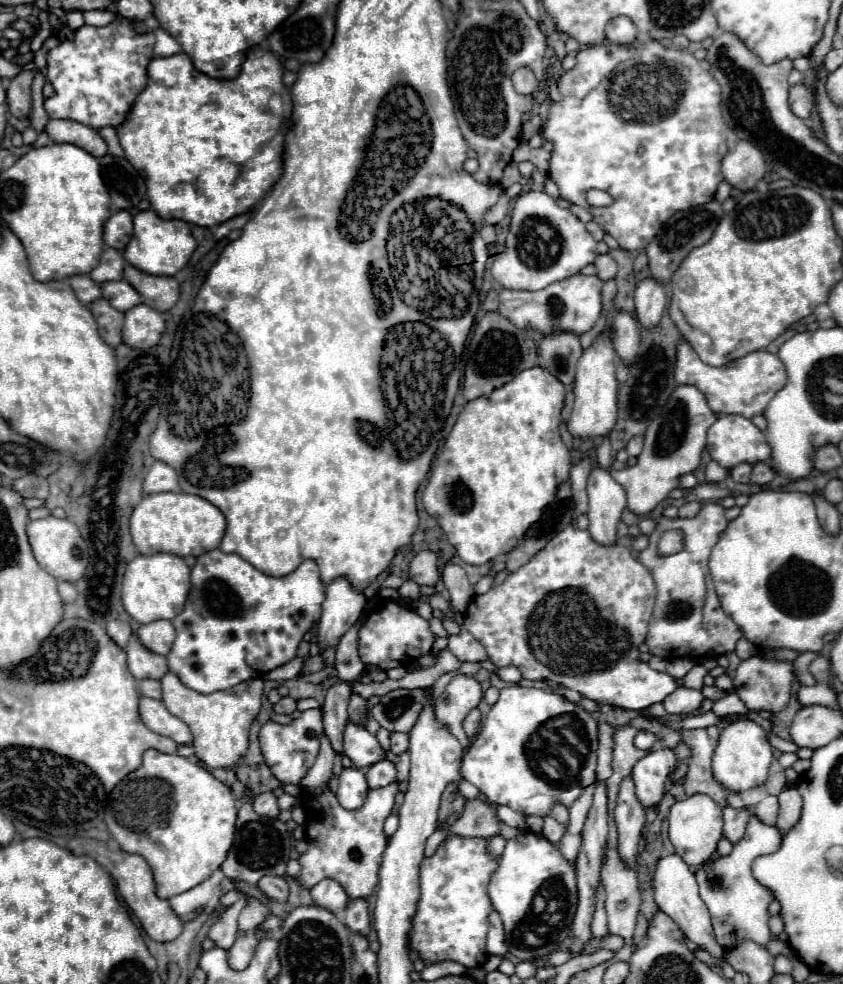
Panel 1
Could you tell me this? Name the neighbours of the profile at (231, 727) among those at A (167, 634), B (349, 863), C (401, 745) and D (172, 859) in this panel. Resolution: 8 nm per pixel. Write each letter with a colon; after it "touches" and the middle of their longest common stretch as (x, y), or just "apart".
A: apart
B: apart
C: apart
D: touches (199, 761)

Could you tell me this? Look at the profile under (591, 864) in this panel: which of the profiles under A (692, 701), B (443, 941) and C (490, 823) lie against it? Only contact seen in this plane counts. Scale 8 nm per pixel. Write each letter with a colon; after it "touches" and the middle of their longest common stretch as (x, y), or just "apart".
A: apart
B: apart
C: apart

